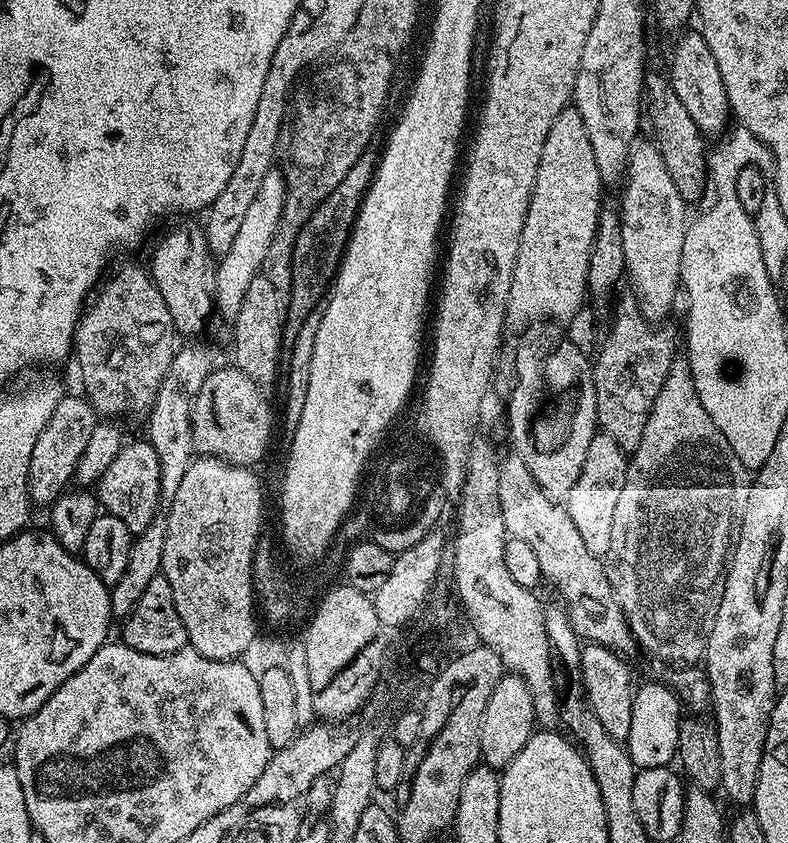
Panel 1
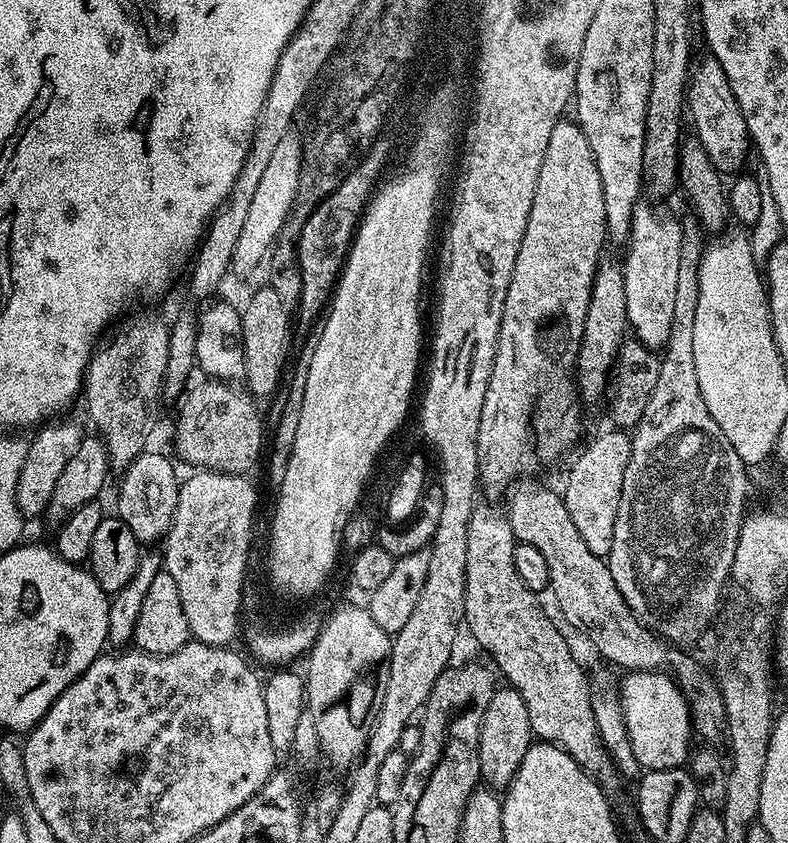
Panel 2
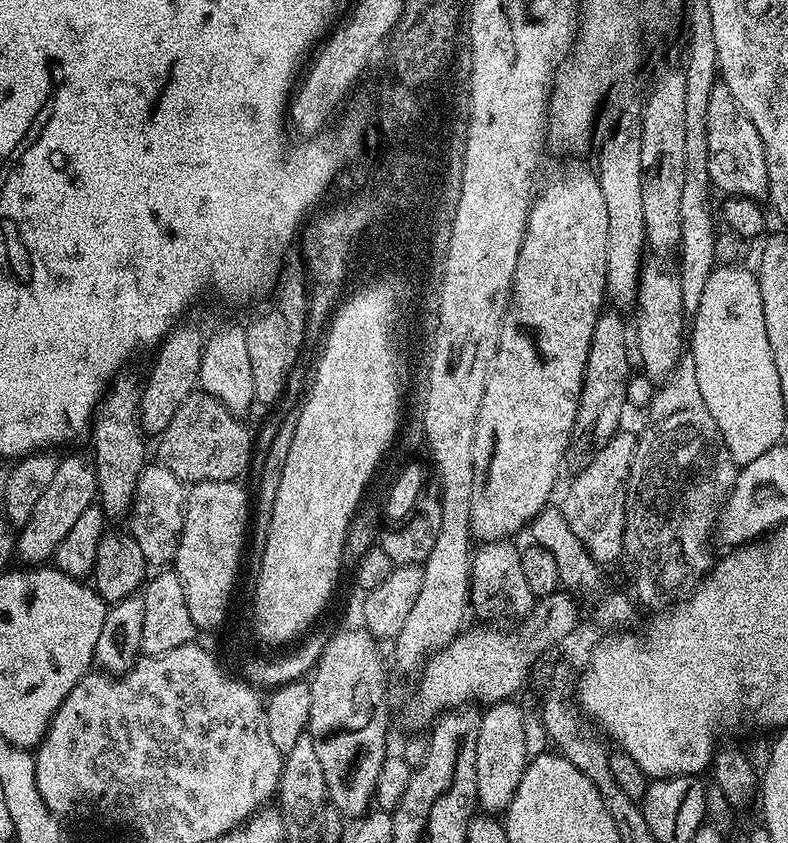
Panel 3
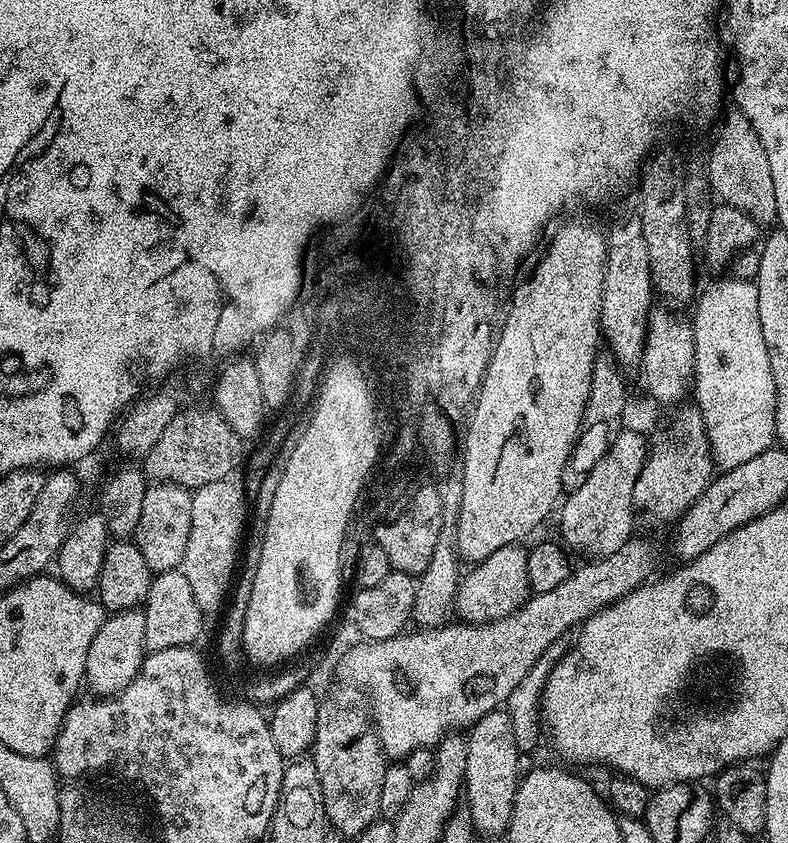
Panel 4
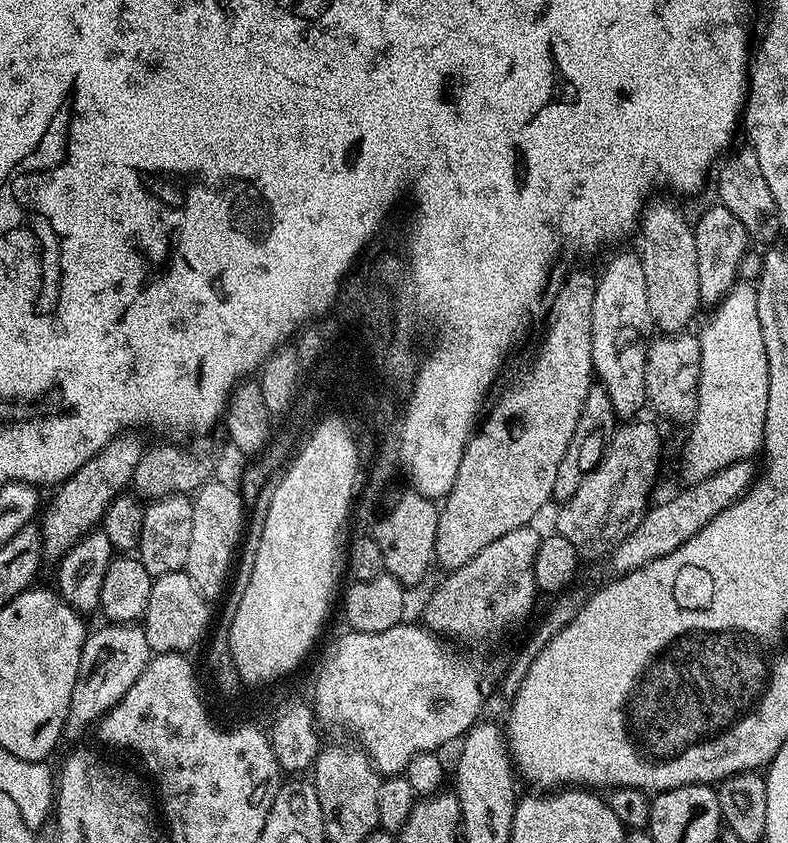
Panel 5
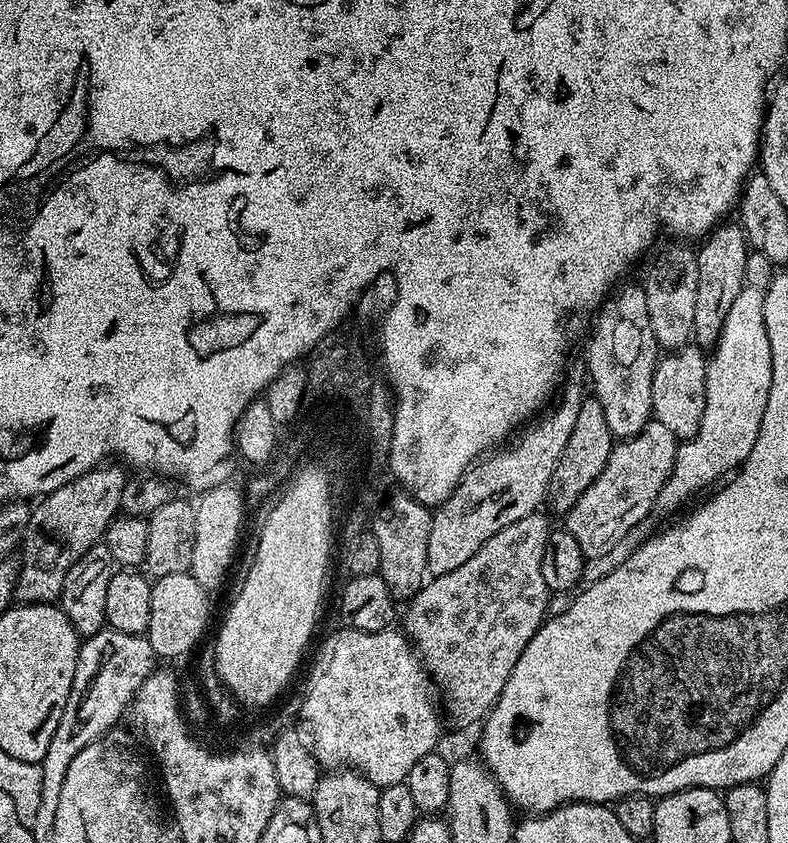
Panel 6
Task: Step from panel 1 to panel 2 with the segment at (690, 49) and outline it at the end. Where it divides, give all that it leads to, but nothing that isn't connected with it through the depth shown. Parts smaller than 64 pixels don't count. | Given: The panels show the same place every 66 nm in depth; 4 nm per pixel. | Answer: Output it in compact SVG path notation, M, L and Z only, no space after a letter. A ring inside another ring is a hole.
M704 54L697 64L695 61L691 65L686 85L686 112L689 117L692 115L695 135L717 171L721 174L739 173L743 169L740 167L748 160L750 137L738 98L734 98L734 90L730 90L730 82L726 82L726 74L722 74L718 58Z

